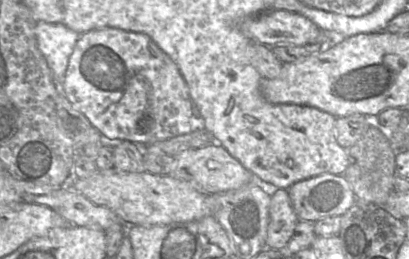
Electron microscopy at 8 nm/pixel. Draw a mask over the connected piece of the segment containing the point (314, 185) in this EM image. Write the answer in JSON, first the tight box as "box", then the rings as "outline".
{"box":[287,173,356,222],"outline":[[[330,173],[296,182],[287,191],[301,221],[316,222],[342,216],[356,201],[345,177]]]}

